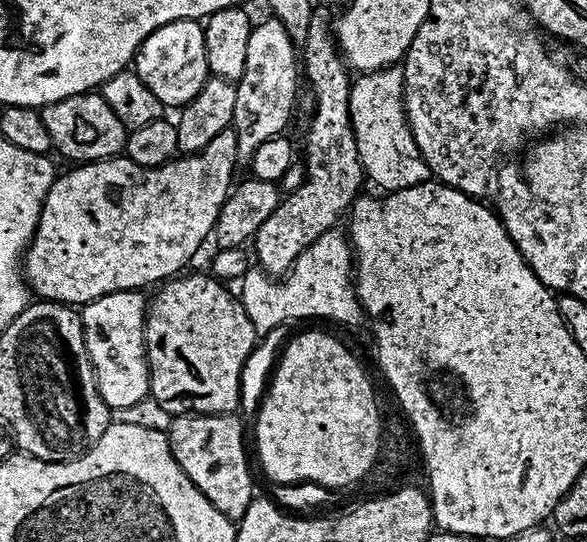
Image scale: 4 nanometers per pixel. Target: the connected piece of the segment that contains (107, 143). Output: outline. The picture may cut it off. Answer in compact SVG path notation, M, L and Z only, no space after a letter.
M98 91L73 94L59 100L56 104L45 104L42 109L45 127L49 129L52 149L60 152L71 162L90 162L92 160L110 160L122 153L127 146L129 131L113 114L109 102Z

